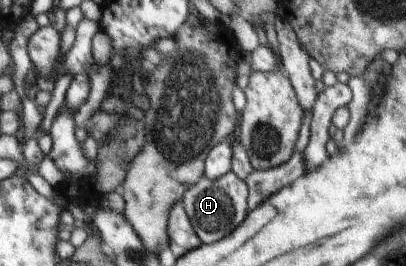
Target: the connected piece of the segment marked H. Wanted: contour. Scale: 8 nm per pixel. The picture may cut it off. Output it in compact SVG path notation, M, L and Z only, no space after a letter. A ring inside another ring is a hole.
M230 171L214 180L206 176L200 177L194 186L183 192L181 201L198 238L202 242L216 242L216 240L224 238L226 234L230 234L236 226L242 224L242 220L248 214L248 197L248 185L241 178L238 178L234 171ZM232 214L234 214L236 226L232 226Z

